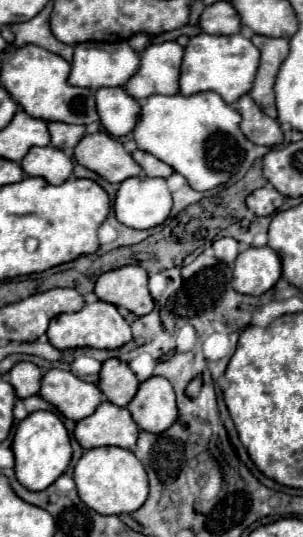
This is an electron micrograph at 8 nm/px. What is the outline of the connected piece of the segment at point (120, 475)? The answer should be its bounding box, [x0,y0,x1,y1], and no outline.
[74,447,148,515]

